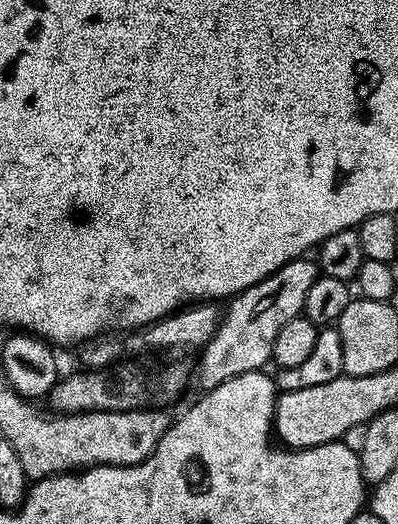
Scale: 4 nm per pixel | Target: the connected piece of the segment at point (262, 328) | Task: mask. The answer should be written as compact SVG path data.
M310 256L294 257L292 261L285 263L285 267L261 279L261 283L230 298L228 305L231 306L227 313L225 309L222 314L218 329L198 354L200 390L216 389L230 377L262 370L266 366L263 364L273 358L273 343L277 339L277 331L281 331L281 327L285 327L289 319L302 314L305 295L320 275L318 264Z

